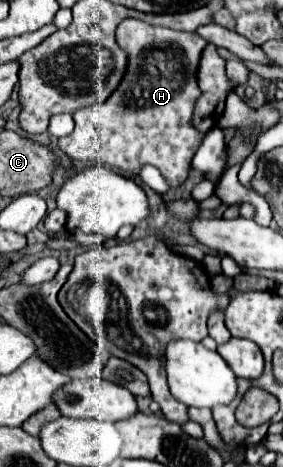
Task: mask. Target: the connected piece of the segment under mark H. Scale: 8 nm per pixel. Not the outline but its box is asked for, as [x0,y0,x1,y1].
[58,20,206,188]

